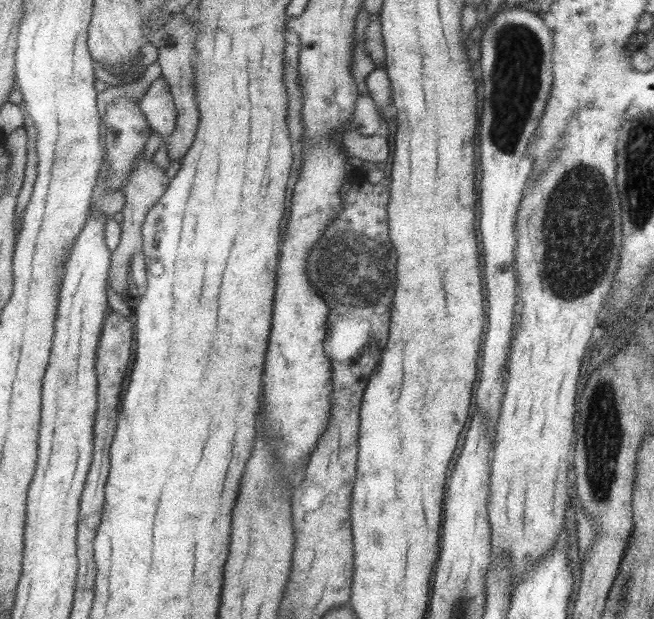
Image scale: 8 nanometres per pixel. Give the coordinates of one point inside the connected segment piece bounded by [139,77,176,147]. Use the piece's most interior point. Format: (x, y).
(157, 104)

